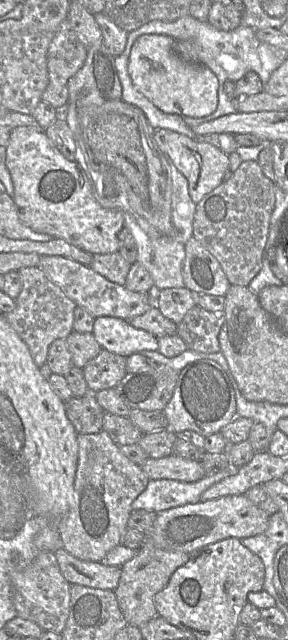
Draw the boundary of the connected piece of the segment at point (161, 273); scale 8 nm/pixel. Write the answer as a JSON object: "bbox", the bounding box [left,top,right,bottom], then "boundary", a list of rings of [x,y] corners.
{"bbox":[124,213,185,291],"boundary":[[[124,213],[124,223],[125,228],[129,230],[137,244],[137,261],[147,269],[153,278],[154,291],[185,287],[182,275],[183,262],[185,259],[185,246],[168,236],[149,236],[140,227],[136,219],[129,213]]]}

